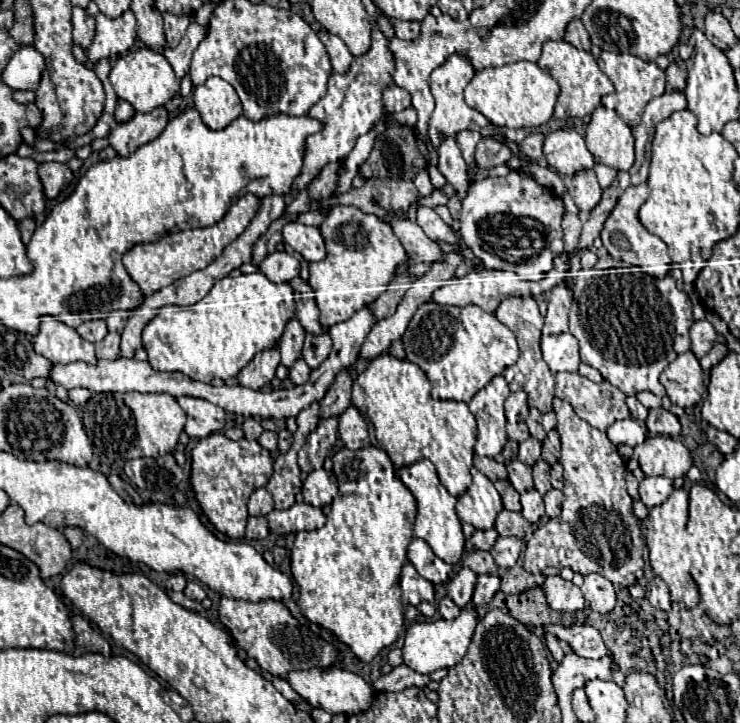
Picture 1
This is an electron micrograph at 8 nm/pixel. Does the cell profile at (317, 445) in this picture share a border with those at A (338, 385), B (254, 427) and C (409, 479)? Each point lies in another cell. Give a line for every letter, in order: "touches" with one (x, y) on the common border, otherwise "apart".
A: touches (329, 416)
B: apart
C: apart

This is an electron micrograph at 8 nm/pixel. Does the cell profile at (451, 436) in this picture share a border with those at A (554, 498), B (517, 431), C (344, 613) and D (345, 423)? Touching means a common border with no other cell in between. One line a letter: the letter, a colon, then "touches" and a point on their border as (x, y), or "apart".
A: apart
B: apart
C: touches (386, 454)
D: touches (365, 421)

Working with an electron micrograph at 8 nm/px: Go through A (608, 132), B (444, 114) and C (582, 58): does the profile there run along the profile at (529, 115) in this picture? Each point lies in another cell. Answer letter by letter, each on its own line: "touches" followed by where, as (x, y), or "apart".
A: apart
B: touches (471, 106)
C: touches (554, 80)

